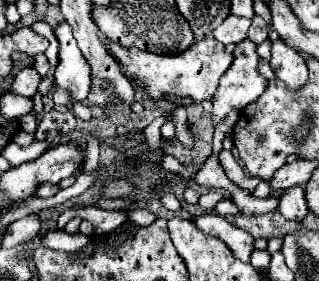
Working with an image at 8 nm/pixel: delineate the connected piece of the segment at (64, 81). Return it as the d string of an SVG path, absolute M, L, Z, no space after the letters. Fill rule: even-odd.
M66 21L56 27L56 37L60 41L60 63L54 73L56 85L68 89L76 101L84 101L90 89L90 65L84 61L84 55L80 53Z

